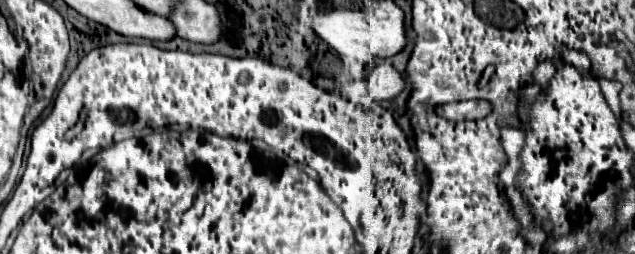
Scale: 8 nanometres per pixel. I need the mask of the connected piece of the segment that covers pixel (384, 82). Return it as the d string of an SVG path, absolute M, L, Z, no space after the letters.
M382 64L374 68L368 76L368 82L370 82L370 94L376 102L390 100L404 88L402 76L390 64Z

